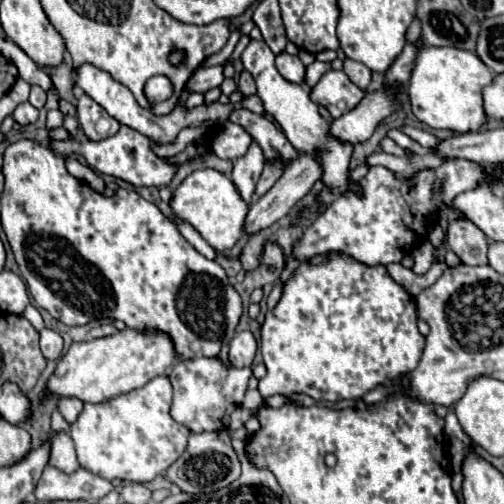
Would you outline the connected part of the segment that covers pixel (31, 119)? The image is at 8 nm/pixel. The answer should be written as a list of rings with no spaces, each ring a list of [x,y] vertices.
[[[20,103],[20,105],[14,109],[12,117],[14,117],[16,123],[20,123],[20,125],[30,125],[30,123],[36,123],[36,119],[38,119],[38,109],[32,107],[30,103]]]

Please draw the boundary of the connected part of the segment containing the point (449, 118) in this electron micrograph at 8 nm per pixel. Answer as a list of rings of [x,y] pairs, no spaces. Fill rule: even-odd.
[[[424,45],[418,51],[416,65],[408,83],[412,111],[418,121],[426,123],[432,129],[448,129],[456,133],[478,131],[484,123],[488,123],[488,115],[484,113],[482,89],[492,81],[494,75],[476,53],[460,51],[454,47]]]

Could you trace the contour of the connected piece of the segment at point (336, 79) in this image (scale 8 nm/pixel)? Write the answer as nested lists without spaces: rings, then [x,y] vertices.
[[[328,71],[320,77],[320,81],[310,89],[310,99],[316,105],[322,105],[330,111],[332,119],[338,119],[344,111],[350,111],[360,103],[364,91],[356,87],[344,71]]]

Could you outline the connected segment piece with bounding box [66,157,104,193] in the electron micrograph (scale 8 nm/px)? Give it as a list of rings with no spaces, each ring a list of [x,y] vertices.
[[[68,157],[68,159],[66,159],[66,169],[68,169],[76,179],[86,181],[94,191],[98,191],[98,193],[104,191],[104,181],[102,181],[102,179],[88,167],[88,165],[78,163],[76,157]]]

